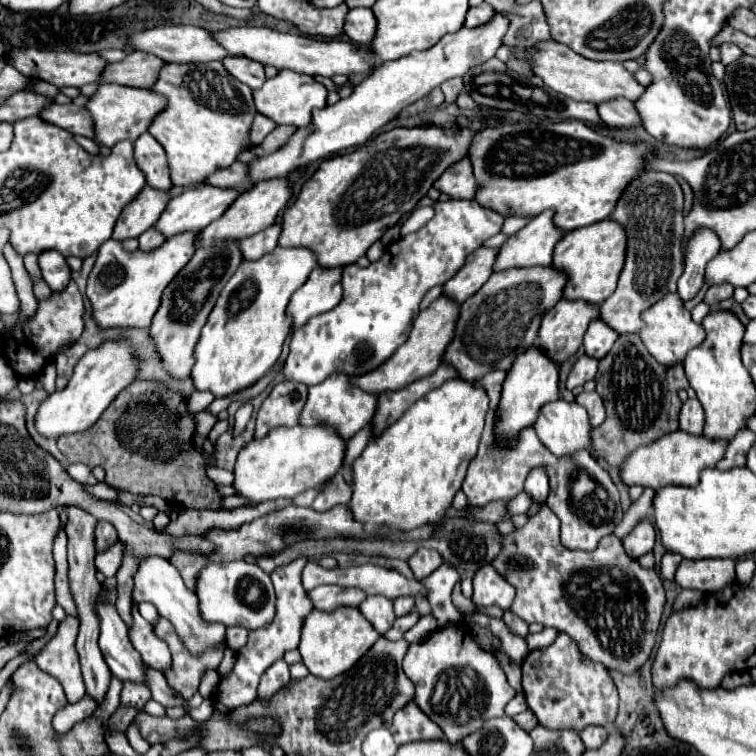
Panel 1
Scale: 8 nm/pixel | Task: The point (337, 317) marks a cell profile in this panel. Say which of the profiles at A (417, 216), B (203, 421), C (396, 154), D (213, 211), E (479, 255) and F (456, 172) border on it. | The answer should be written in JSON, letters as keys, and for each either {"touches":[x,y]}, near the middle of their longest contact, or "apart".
{"A":{"touches":[423,225]},"B":"apart","C":{"touches":[348,265]},"D":"apart","E":{"touches":[462,264]},"F":{"touches":[461,198]}}

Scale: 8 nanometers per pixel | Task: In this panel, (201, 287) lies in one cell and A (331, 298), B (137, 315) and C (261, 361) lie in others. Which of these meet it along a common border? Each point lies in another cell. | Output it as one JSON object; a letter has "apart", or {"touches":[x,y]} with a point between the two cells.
{"A":"apart","B":{"touches":[167,285]},"C":{"touches":[208,316]}}

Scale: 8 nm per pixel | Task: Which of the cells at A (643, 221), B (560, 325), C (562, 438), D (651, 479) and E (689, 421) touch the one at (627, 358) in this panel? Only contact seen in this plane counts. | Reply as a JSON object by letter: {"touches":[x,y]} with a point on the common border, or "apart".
{"A":{"touches":[628,332]},"B":"apart","C":{"touches":[592,439]},"D":{"touches":[646,444]},"E":{"touches":[678,416]}}

